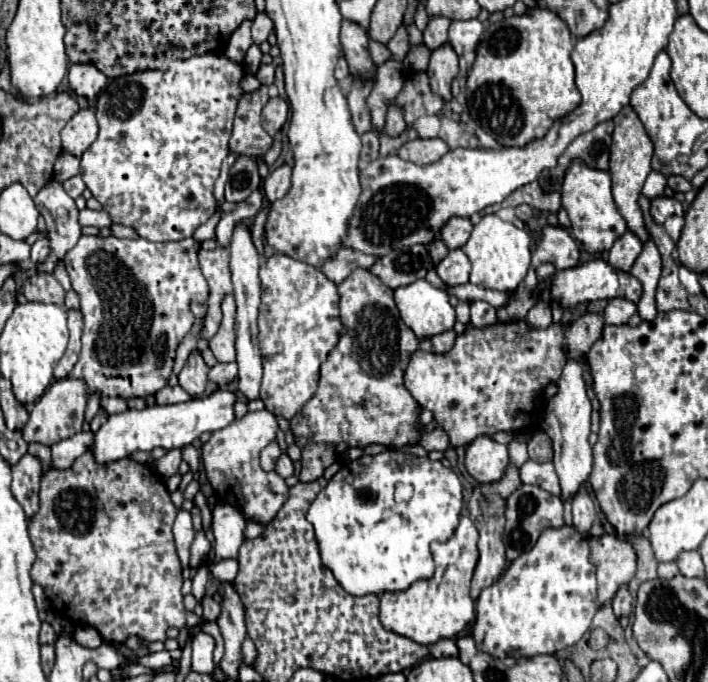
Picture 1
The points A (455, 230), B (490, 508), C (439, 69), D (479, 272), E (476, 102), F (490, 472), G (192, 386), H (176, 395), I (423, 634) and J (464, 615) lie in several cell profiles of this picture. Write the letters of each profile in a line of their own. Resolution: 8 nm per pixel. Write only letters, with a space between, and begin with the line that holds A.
A
B
C
D
E
F
G
H
I J

